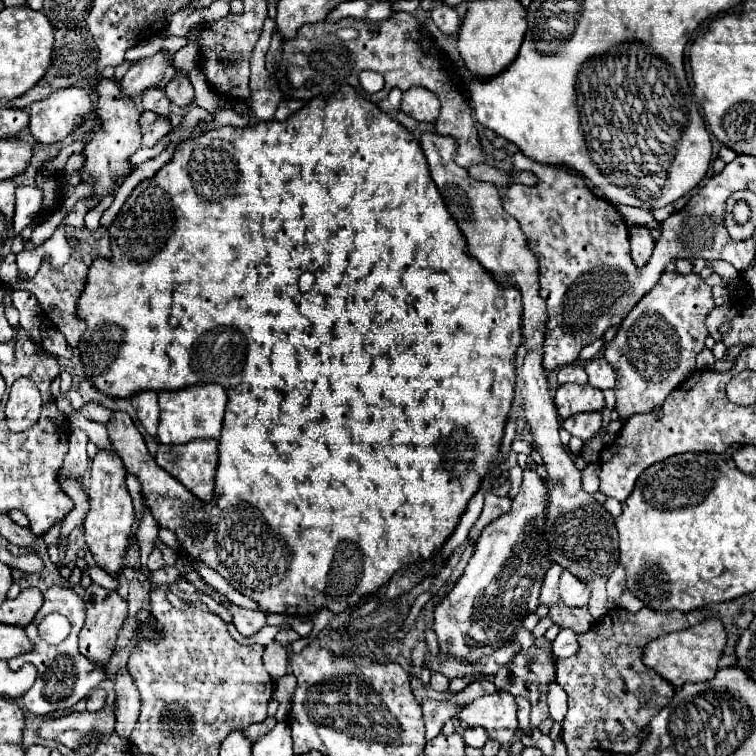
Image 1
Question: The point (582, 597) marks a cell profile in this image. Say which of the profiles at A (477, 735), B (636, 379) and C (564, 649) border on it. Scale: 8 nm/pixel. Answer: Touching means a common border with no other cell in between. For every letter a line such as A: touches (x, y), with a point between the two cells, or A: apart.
A: apart
B: apart
C: apart

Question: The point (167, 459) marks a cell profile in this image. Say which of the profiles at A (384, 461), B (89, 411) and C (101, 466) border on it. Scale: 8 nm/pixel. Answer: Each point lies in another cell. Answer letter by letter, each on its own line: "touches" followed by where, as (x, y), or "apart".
A: touches (186, 486)
B: apart
C: apart

